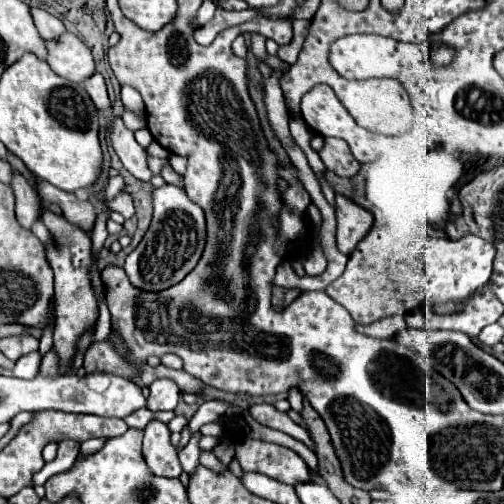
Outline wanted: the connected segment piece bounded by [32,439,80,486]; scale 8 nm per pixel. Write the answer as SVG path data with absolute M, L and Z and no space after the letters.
M68 439L61 442L58 444L56 458L46 463L42 470L34 475L32 481L34 486L43 486L52 475L66 471L74 464L79 453L80 444Z

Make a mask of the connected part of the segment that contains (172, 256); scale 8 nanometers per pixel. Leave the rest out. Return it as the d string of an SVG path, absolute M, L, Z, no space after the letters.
M174 185L154 189L152 199L156 241L146 243L146 247L136 253L136 265L132 265L132 283L138 289L162 291L180 283L198 265L206 243L206 215L202 215L202 207L188 199L184 189Z

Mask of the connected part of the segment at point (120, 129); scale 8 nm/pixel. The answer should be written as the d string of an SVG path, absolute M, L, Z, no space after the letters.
M114 119L112 125L112 147L116 151L116 155L120 157L120 161L124 163L124 167L140 181L150 181L152 173L148 169L146 163L146 151L144 147L140 147L134 139L134 133L128 131L122 123L122 119Z

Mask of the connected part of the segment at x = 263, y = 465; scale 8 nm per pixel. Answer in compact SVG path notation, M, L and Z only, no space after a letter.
M244 437L236 443L236 457L244 471L258 471L282 483L310 481L306 461L288 447Z

